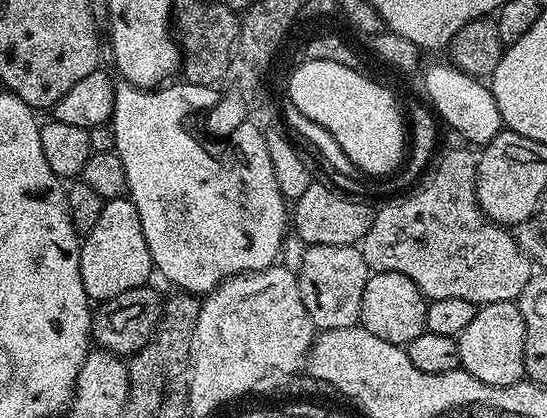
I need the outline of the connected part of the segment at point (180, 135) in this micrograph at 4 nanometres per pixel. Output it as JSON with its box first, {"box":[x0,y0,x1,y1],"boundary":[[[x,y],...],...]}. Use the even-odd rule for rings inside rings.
{"box":[109,79,289,294],"boundary":[[[120,79],[115,85],[115,105],[109,123],[111,129],[115,131],[115,151],[119,153],[121,162],[125,162],[129,198],[137,206],[137,214],[141,214],[141,230],[145,230],[145,242],[149,246],[154,271],[158,275],[160,272],[169,283],[176,284],[175,288],[184,293],[206,294],[212,292],[231,276],[240,276],[243,272],[260,272],[272,267],[280,259],[284,239],[289,232],[289,204],[283,199],[281,190],[277,190],[277,178],[273,178],[273,162],[269,162],[269,150],[263,132],[255,124],[246,122],[234,131],[231,145],[220,149],[214,146],[203,148],[202,144],[196,143],[194,135],[190,133],[188,122],[191,112],[198,112],[201,109],[200,85],[186,82],[175,83],[171,82],[152,90],[138,88],[135,84],[130,84],[128,80]]]}

